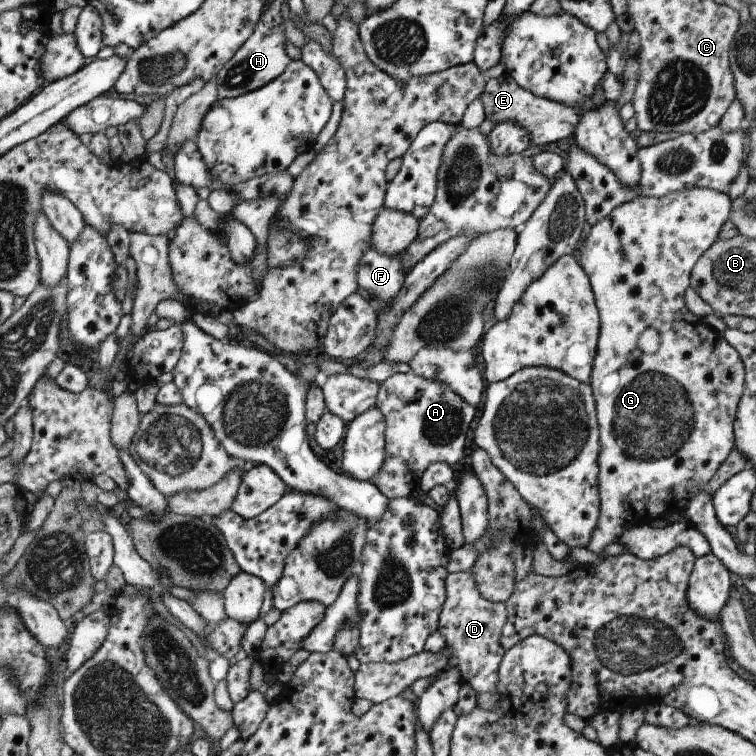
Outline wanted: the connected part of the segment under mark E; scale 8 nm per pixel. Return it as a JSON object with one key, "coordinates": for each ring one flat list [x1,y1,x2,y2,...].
{"coordinates":[[507,72,498,78,486,79,479,100,486,120,490,120,493,124,501,124,503,121,520,124,529,134,529,144,536,147,572,136,579,122,579,116,583,112,581,105,565,106,533,96,531,92,521,88]]}

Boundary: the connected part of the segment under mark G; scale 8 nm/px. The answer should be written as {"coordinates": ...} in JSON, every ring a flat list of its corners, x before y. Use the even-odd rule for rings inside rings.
{"coordinates":[[683,188,679,192,671,192,661,198,644,197,633,198,631,202,620,204,613,208,613,212,603,220,598,220,589,229,589,234,579,242,579,264,583,272,588,276,589,284,594,296,595,306,598,310,599,332,596,342,596,352,592,360,590,370,589,386,595,404,597,421,599,456,597,456,597,490,599,494,599,520,591,532,591,538,587,542,586,549,599,557,608,544,617,541,623,530,637,525,639,512,633,508,650,508,654,519,666,518,670,514,683,512,689,504,689,500,699,494,706,487,711,476,717,472,721,462,729,456,733,447,733,420,737,403,741,398,744,385,744,368,742,360,737,351,723,340,722,334,715,328,707,325,703,317,691,314,684,301,684,292,689,287,689,277,695,261,717,240,722,224,728,219,730,208,730,197,725,192,717,192,711,188],[651,327,659,334,659,346,653,354,643,354,637,348,637,336]]}

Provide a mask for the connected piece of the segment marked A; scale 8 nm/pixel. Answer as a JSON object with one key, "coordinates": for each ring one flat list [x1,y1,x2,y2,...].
{"coordinates":[[395,373,379,383,375,408,384,418,384,459,379,472,369,480,388,500,416,498,420,493,420,476,429,464,459,464,465,456,465,438,473,420,475,407,461,400,447,384,413,374]]}

